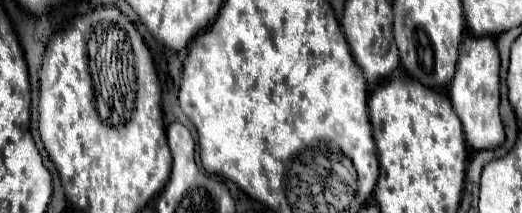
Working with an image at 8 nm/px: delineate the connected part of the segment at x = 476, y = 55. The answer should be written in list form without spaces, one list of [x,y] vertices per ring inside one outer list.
[[[464,37],[456,75],[450,85],[450,101],[462,121],[464,137],[472,149],[496,149],[504,143],[504,127],[500,121],[500,55],[492,37]]]

